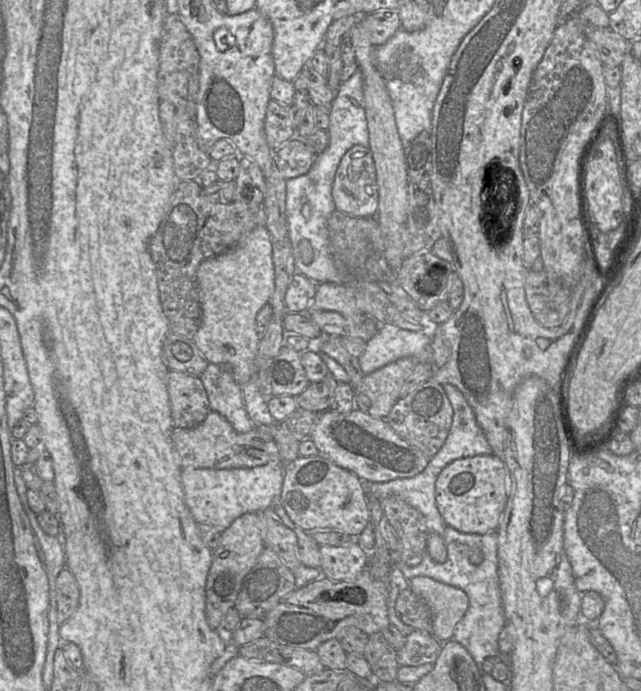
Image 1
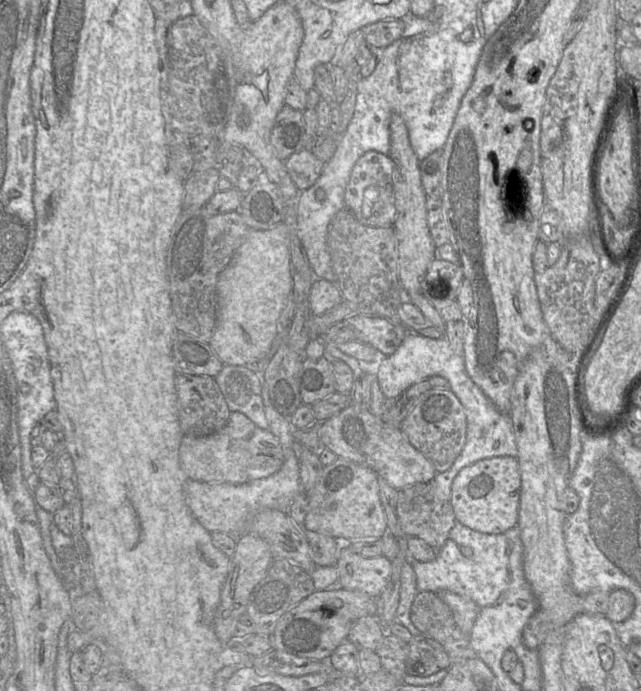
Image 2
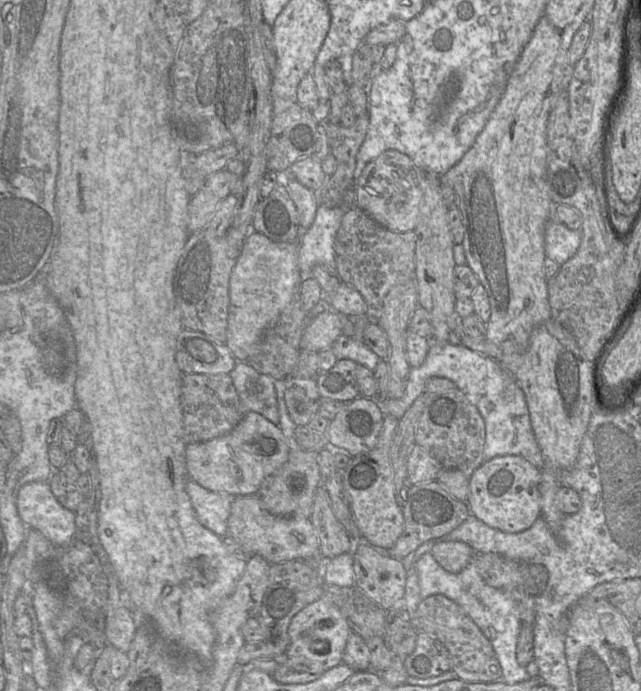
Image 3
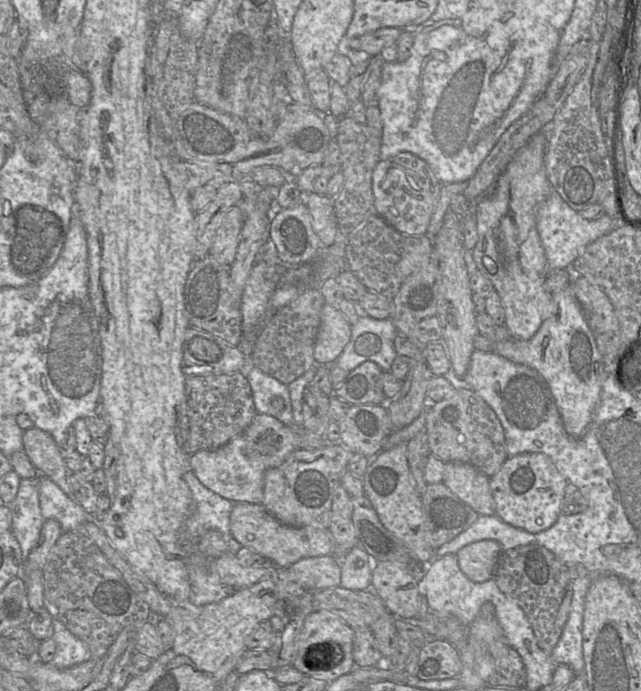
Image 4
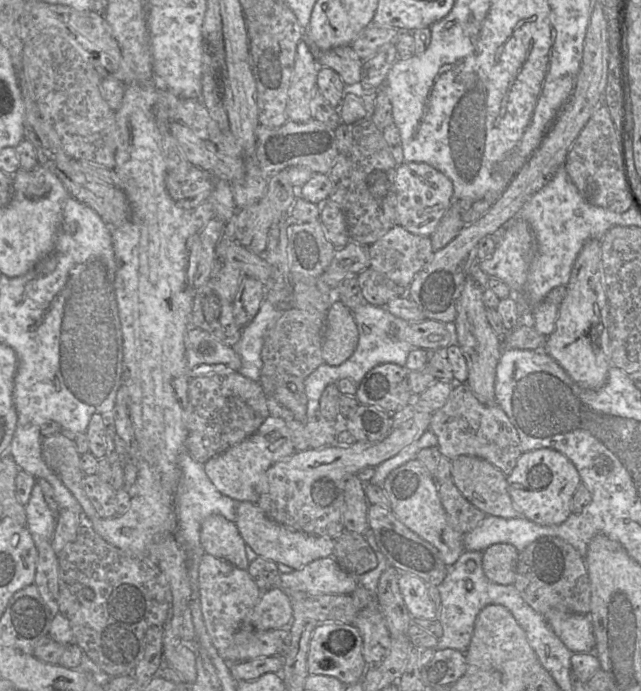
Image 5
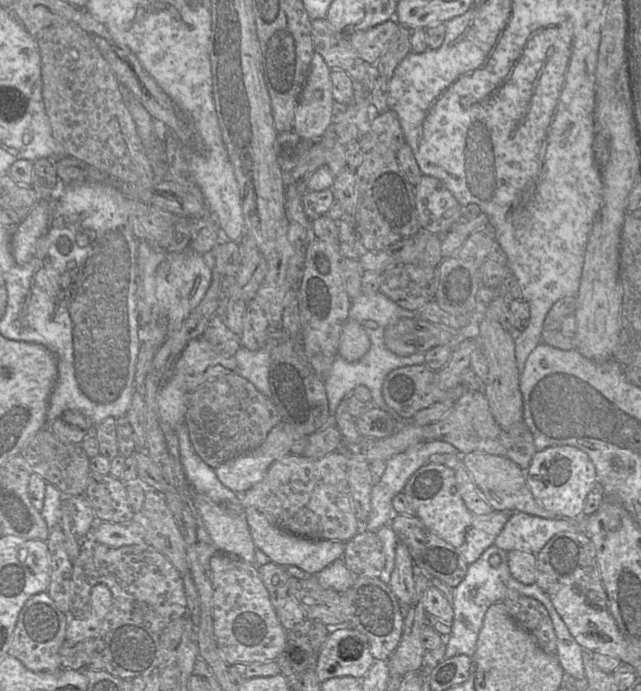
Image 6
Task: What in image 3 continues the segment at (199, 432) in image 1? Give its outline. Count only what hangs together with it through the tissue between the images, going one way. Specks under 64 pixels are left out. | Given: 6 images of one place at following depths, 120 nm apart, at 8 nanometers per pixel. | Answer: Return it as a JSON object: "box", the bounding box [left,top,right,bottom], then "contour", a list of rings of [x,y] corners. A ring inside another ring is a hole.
{"box":[185,412,290,498],"contour":[[[255,412],[245,413],[231,432],[210,441],[188,443],[185,447],[188,478],[209,491],[227,493],[235,498],[256,495],[264,479],[278,472],[289,456],[290,450],[280,427]]]}

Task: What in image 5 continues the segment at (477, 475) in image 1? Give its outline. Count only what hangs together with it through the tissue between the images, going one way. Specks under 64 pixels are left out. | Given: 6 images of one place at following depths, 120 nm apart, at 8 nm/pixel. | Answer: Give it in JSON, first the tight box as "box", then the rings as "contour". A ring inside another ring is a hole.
{"box":[507,448,581,526],"contour":[[[549,448],[522,453],[515,468],[507,475],[507,490],[520,517],[545,526],[559,525],[572,514],[571,501],[580,484],[581,478],[574,464],[562,453]]]}

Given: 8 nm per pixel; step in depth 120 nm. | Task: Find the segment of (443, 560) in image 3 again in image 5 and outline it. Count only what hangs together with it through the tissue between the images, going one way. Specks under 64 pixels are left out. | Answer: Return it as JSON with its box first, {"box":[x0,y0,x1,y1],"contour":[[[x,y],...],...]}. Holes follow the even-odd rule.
{"box":[481,543,519,584],"contour":[[[497,543],[482,553],[481,565],[485,576],[496,584],[513,584],[519,551],[509,543]]]}

